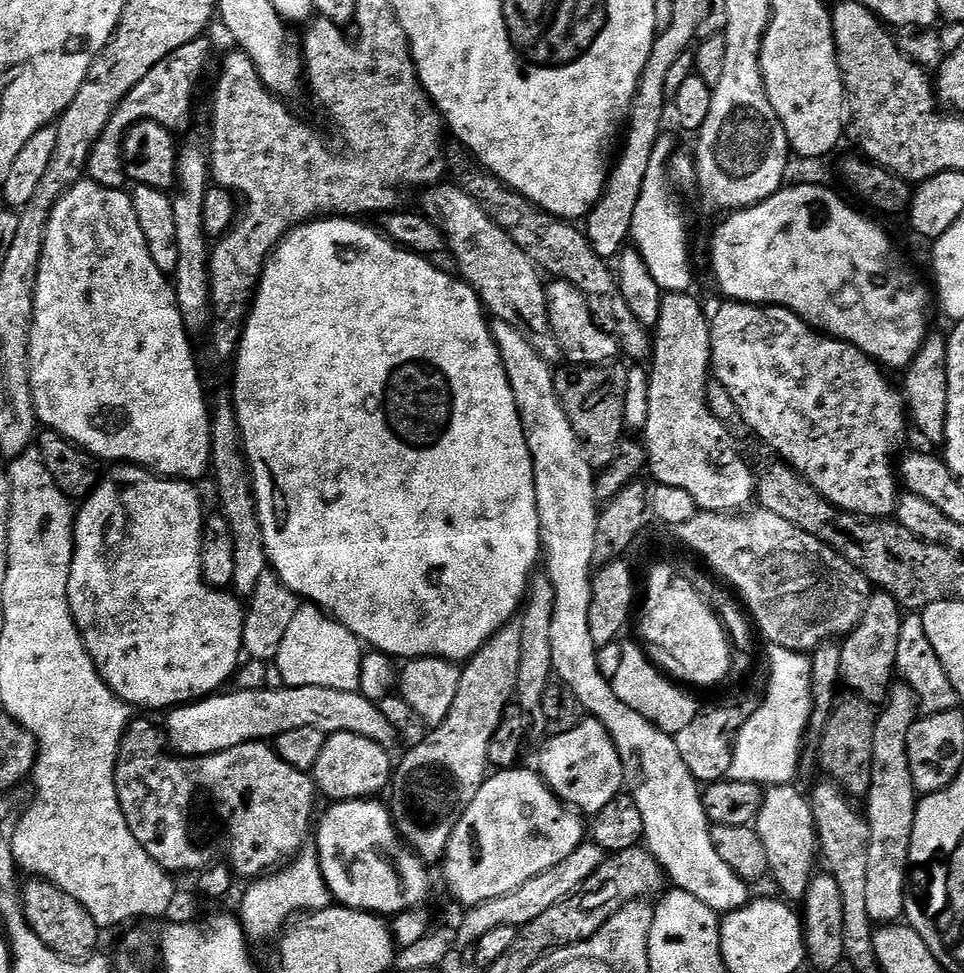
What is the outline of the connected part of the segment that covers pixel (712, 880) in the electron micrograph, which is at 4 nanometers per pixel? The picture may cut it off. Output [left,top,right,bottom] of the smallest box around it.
[491,319,751,914]

